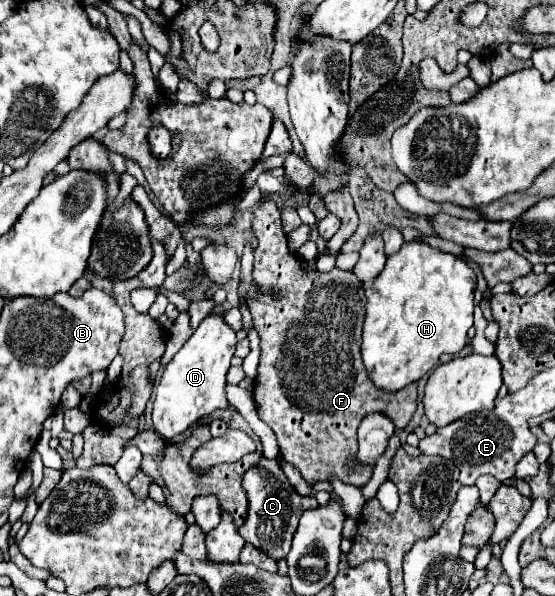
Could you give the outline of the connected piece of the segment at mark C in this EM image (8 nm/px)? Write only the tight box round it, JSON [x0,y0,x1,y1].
[240,457,318,561]

